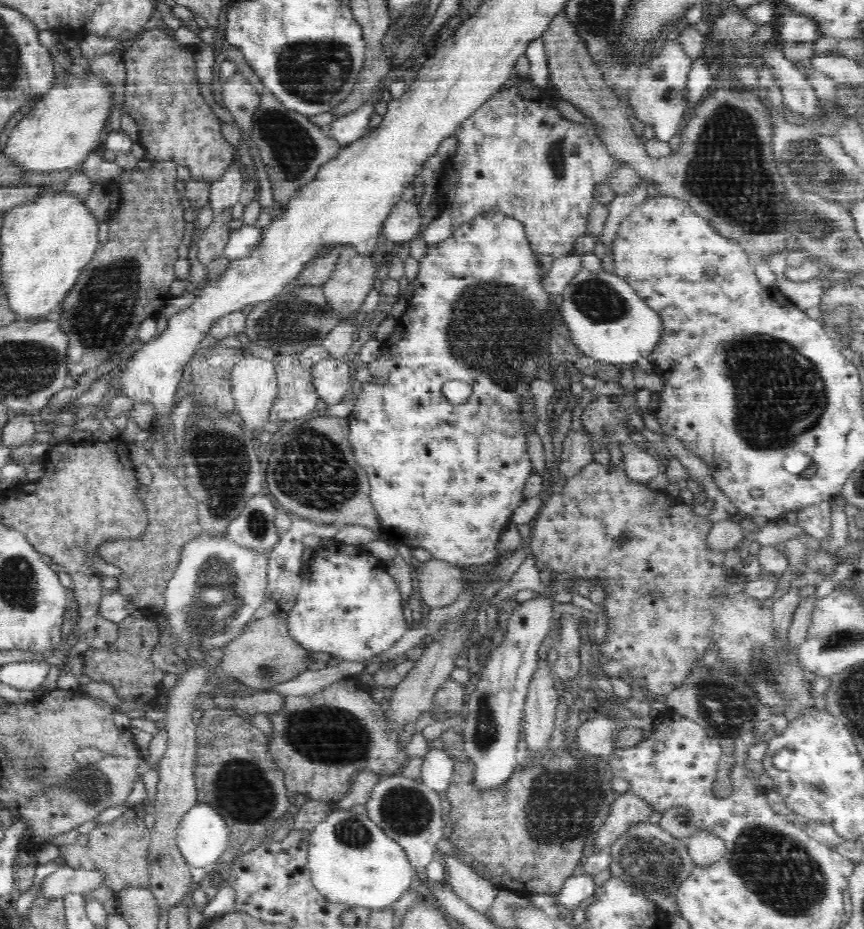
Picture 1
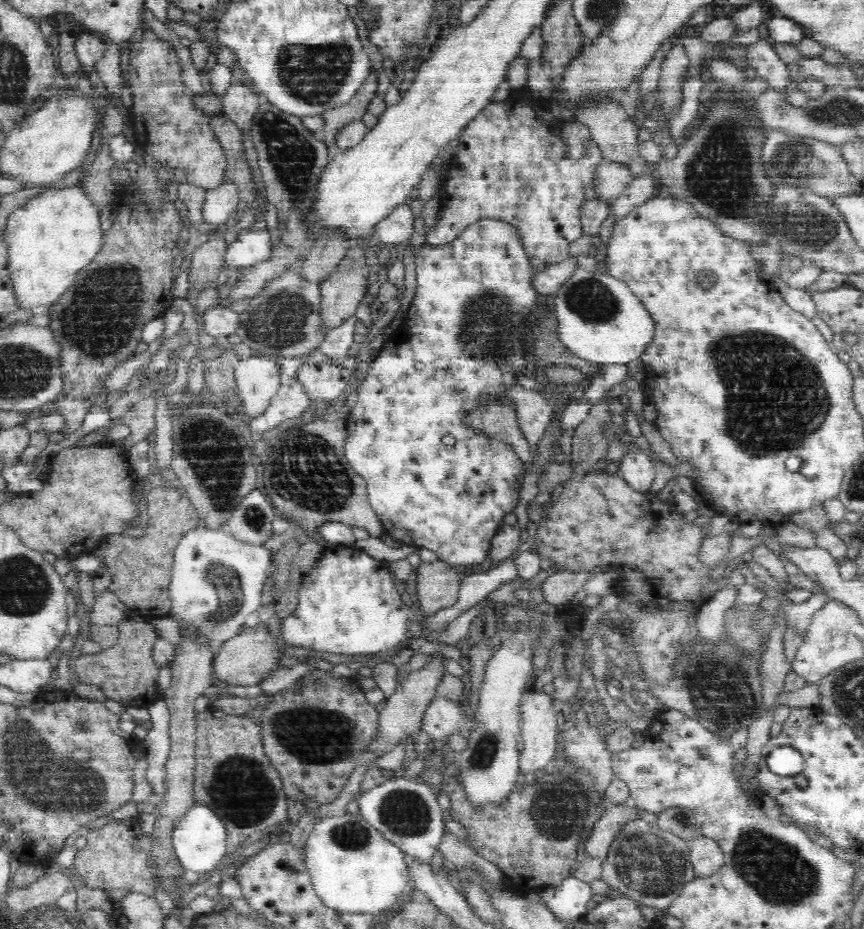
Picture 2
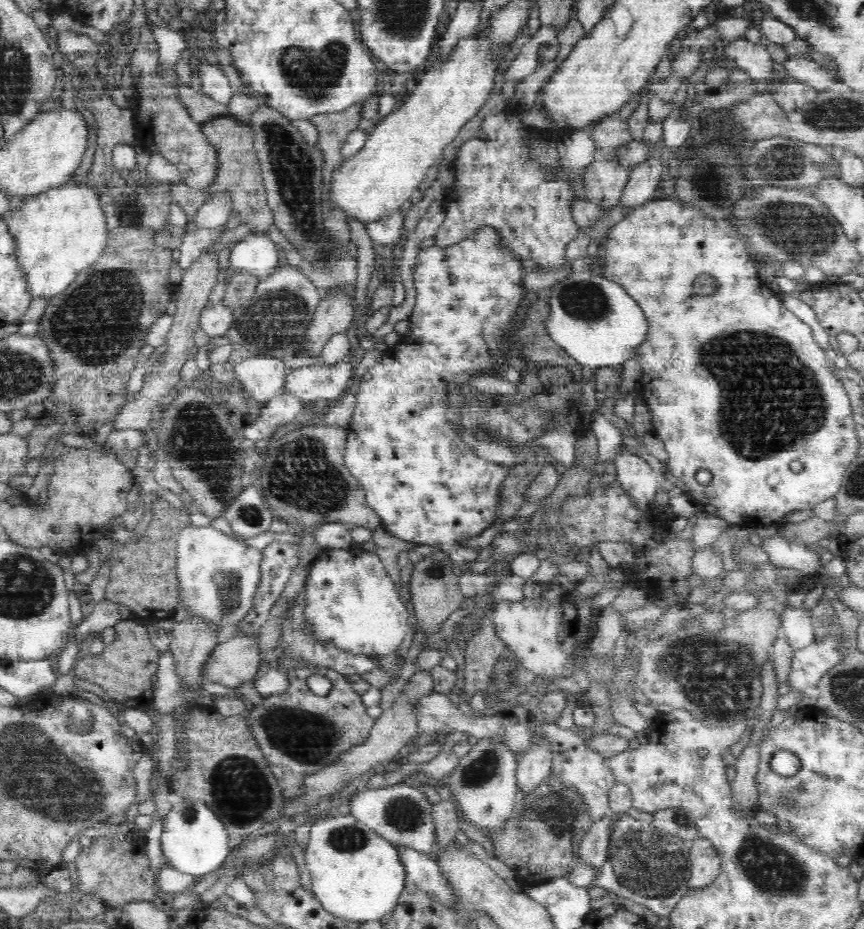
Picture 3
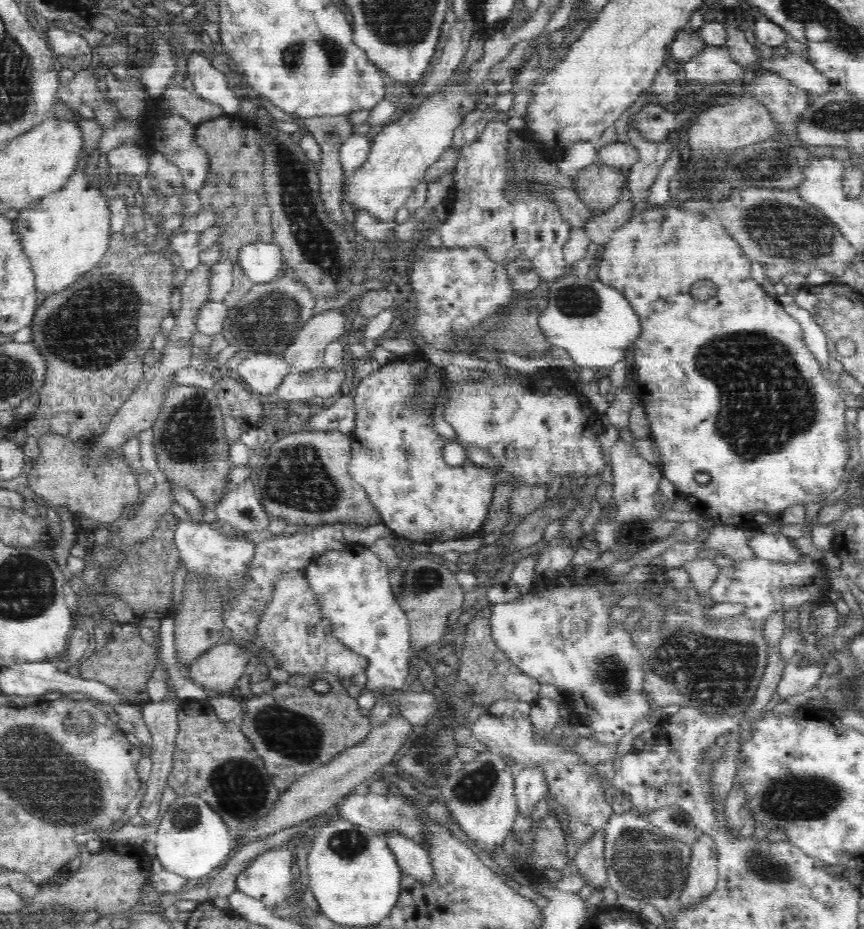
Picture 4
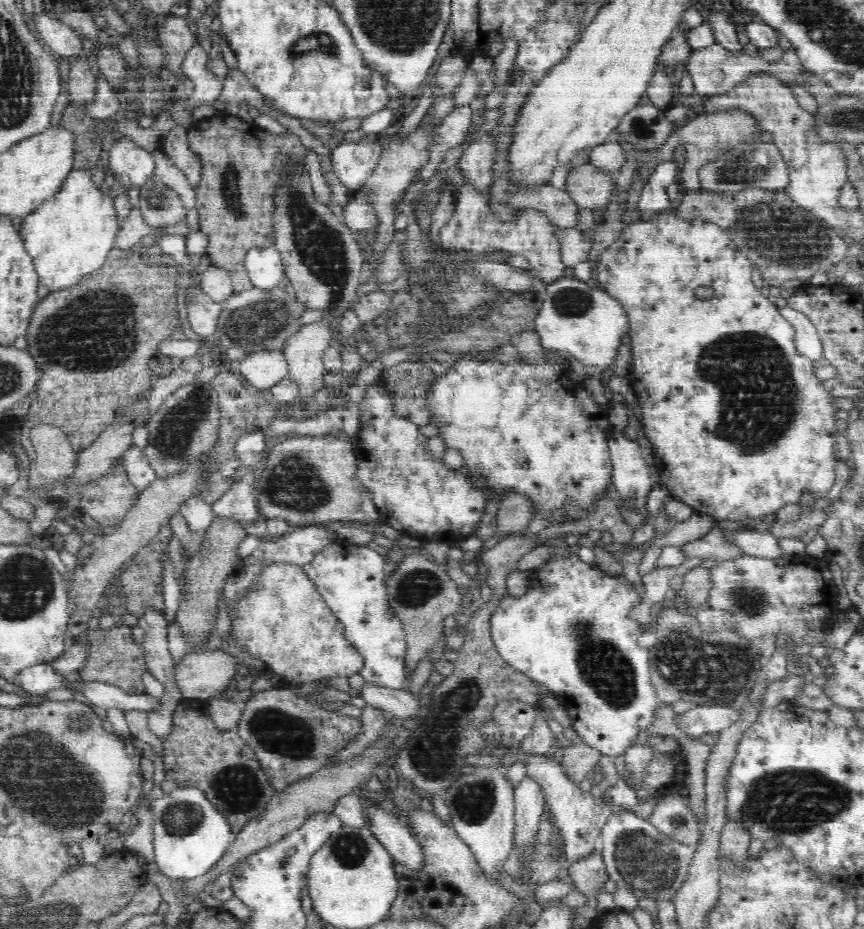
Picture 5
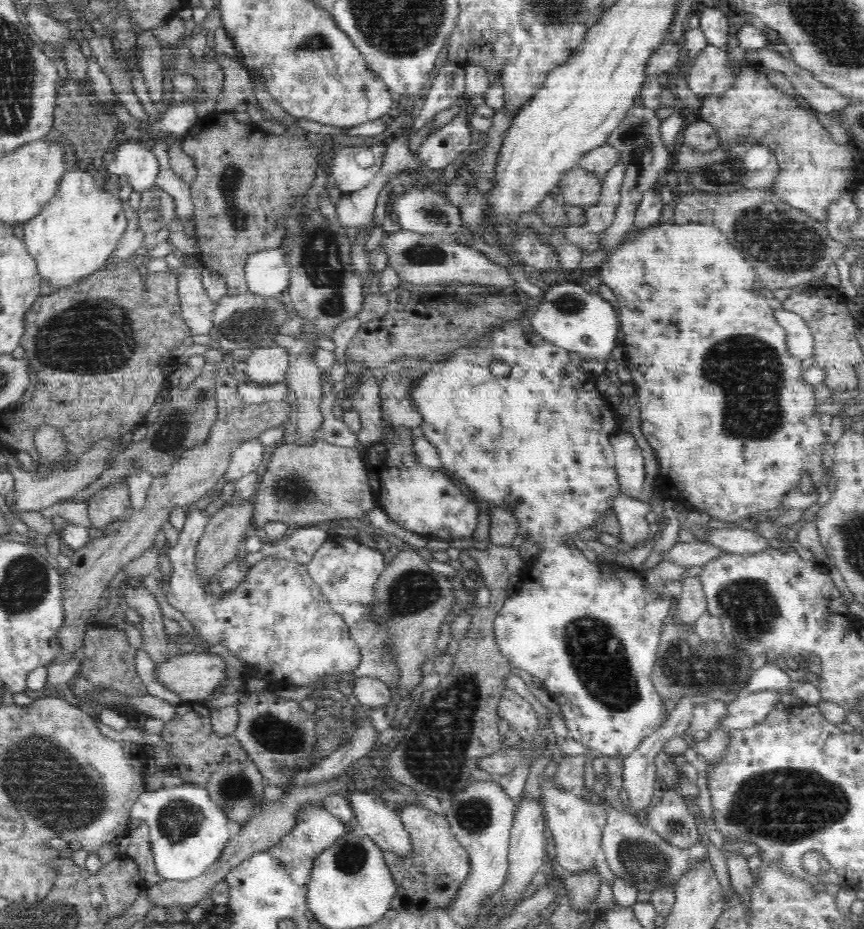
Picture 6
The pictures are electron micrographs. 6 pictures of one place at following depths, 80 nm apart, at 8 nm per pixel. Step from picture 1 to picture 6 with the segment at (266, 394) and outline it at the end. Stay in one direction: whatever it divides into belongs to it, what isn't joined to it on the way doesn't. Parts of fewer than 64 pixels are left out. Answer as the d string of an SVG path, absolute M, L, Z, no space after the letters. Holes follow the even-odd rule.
M278 345L258 347L245 361L244 372L252 383L282 383L289 369L288 349L280 348Z

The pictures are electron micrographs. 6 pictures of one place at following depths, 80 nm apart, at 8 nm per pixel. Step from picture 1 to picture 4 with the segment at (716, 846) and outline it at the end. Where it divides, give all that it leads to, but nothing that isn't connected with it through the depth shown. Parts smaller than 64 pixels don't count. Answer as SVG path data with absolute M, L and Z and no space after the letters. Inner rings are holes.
M706 833L701 834L692 845L689 877L680 896L679 909L690 908L715 892L718 862L714 839Z

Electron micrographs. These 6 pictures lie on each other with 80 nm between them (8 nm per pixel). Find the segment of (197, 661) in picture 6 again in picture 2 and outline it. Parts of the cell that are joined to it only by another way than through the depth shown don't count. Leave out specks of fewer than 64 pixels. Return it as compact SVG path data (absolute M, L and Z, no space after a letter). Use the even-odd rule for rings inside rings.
M256 626L250 630L249 627L245 627L233 639L215 648L216 654L213 659L214 680L226 686L258 686L264 678L268 678L270 672L276 670L278 658L280 658L280 646L282 644L276 642L276 636L270 634L268 628Z

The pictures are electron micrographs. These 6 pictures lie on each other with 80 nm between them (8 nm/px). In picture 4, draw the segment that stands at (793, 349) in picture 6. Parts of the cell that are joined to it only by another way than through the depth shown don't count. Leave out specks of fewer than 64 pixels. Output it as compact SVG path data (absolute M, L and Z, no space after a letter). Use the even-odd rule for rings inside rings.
M785 299L783 309L794 319L798 321L802 329L802 340L805 347L812 353L812 356L818 360L822 368L828 370L831 356L829 355L826 335L819 324L812 318L812 315L791 300Z

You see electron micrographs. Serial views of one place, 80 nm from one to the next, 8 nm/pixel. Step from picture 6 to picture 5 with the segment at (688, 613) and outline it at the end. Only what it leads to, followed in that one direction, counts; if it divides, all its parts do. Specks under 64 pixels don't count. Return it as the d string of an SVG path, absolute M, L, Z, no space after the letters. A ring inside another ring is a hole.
M704 567L692 568L683 576L683 585L680 587L684 590L686 596L685 612L694 613L700 609L702 604L709 599L709 590L711 587L711 569Z

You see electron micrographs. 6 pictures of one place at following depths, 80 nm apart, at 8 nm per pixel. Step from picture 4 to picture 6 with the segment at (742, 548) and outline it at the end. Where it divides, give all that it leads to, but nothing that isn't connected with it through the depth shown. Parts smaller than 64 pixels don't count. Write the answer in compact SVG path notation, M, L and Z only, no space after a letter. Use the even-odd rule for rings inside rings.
M677 542L667 551L662 552L664 562L672 562L678 566L698 566L706 564L710 559L718 558L726 553L707 542Z

